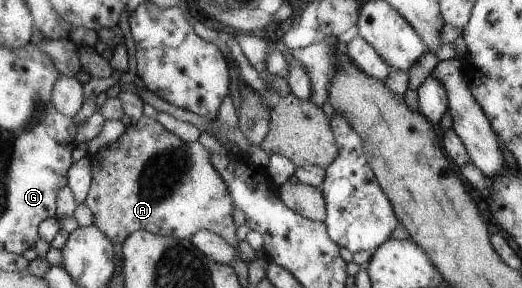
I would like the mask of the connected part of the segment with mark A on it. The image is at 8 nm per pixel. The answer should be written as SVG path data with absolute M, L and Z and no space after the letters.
M142 115L136 126L129 125L126 127L125 131L115 142L110 143L103 148L99 149L95 154L90 155L92 181L90 184L90 189L88 190L87 198L84 203L87 207L91 209L94 216L95 226L102 229L104 233L112 241L125 242L126 238L133 234L135 231L147 231L150 233L155 233L156 235L167 235L169 237L175 237L180 241L190 242L192 236L200 230L208 230L209 232L218 234L221 238L224 238L231 246L237 248L237 236L235 236L235 224L233 224L233 210L235 210L234 200L231 200L230 189L223 180L221 173L214 167L212 160L212 154L209 154L205 147L201 148L201 143L199 141L185 142L181 140L175 134L171 134L159 121L158 119L151 118L147 115Z

